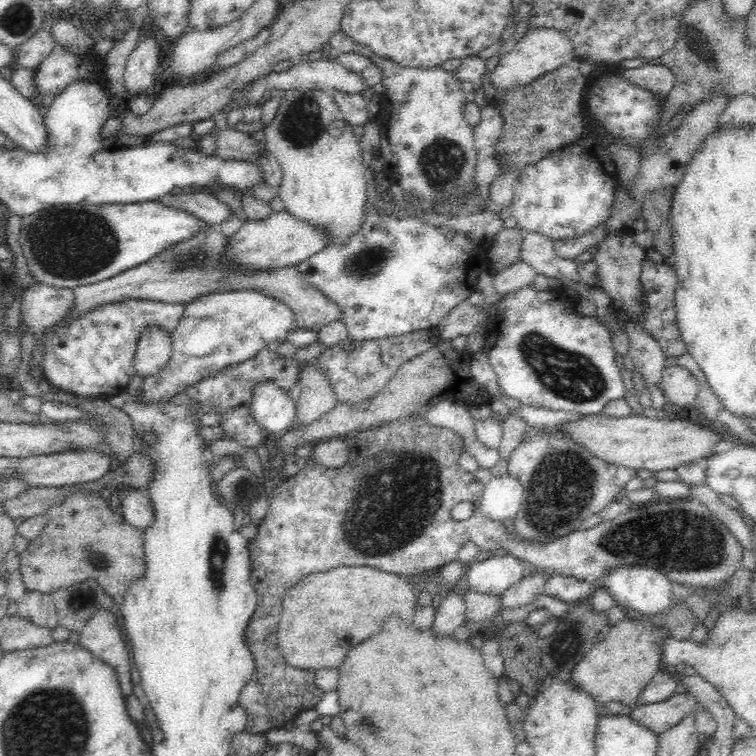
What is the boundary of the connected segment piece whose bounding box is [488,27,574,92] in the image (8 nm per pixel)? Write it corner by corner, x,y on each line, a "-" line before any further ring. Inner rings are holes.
554,28
529,29
518,41
513,49
502,55
498,65
488,73
493,86
499,91
507,91
520,88
522,85
533,81
537,76
542,76
547,72
552,72
555,68
571,64
574,59
570,40
566,38
566,33

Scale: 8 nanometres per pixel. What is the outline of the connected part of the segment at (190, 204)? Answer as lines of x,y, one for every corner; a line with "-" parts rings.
194,190
190,194
172,195
169,193
158,200
165,206
180,208
202,220
207,226
220,226
222,222
233,216
230,206
220,202
215,193
207,190

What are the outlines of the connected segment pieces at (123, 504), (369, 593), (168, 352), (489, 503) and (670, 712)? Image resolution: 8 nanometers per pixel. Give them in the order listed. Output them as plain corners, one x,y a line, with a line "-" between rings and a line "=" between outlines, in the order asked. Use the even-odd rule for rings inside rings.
126,489
120,496
119,511
128,524
140,531
154,522
154,507
146,489
=
334,568
330,572
312,574
306,578
304,586
294,584
282,598
283,610
277,630
277,641
282,657
293,668
303,671
318,671
324,668
338,668
346,654
368,640
370,636
378,634
384,622
384,616
401,616
408,624
414,620
414,612
420,607
416,591
409,589
403,576
376,570
376,568
=
146,327
138,336
133,358
135,374
143,379
160,374
172,356
172,337
163,328
=
508,473
490,478
479,499
481,511
490,519
509,523
520,508
523,499
522,485
=
690,691
674,694
668,701
639,705
630,712
632,721
640,723
657,735
664,733
678,722
682,722
688,713
695,711
698,701

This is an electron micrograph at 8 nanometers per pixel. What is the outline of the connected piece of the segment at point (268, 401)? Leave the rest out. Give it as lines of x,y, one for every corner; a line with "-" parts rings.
264,381
257,384
251,396
249,409
252,418
266,431
289,431
296,424
296,404
284,389

